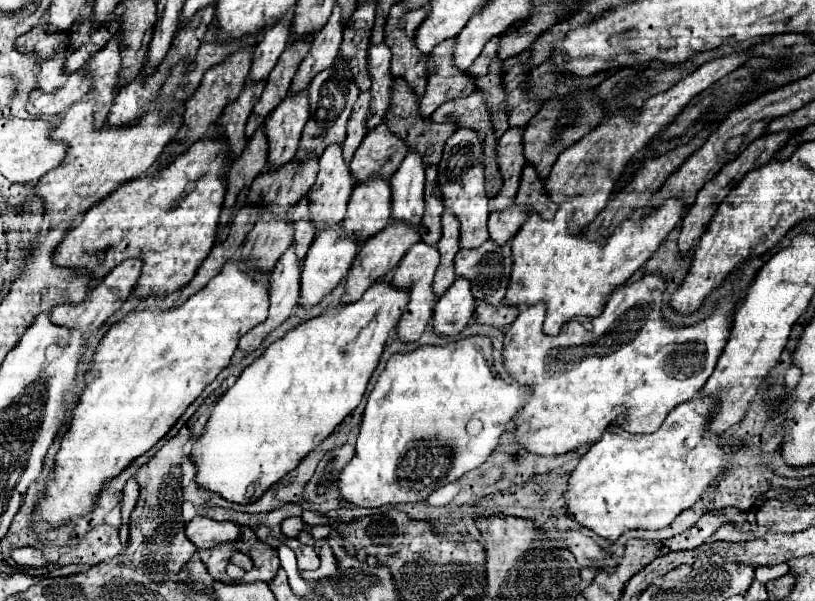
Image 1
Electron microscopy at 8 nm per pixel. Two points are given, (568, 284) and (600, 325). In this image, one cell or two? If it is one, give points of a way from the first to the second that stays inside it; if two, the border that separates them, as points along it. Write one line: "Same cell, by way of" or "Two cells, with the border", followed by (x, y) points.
Two cells, with the border (557, 334), (561, 331), (563, 324), (570, 322), (572, 319), (600, 316), (610, 300), (612, 291), (615, 291), (620, 286)

